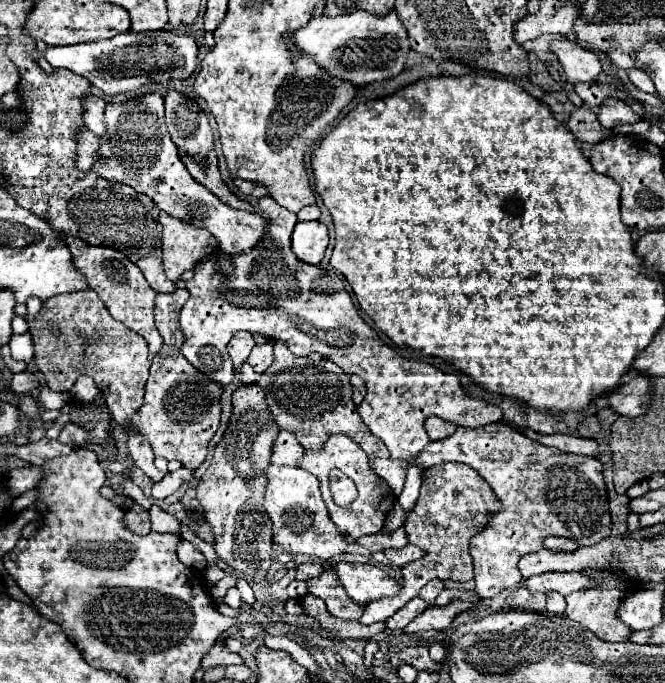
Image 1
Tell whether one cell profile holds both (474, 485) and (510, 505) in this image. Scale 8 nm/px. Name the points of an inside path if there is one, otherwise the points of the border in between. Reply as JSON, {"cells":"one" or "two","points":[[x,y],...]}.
{"cells":"two","points":[[458,463],[469,465],[479,475],[482,475],[500,501],[499,511],[488,518],[487,524]]}

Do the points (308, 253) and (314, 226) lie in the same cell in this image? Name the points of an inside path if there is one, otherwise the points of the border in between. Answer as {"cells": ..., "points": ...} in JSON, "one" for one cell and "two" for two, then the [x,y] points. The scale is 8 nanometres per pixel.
{"cells":"one","points":[[303,248]]}

